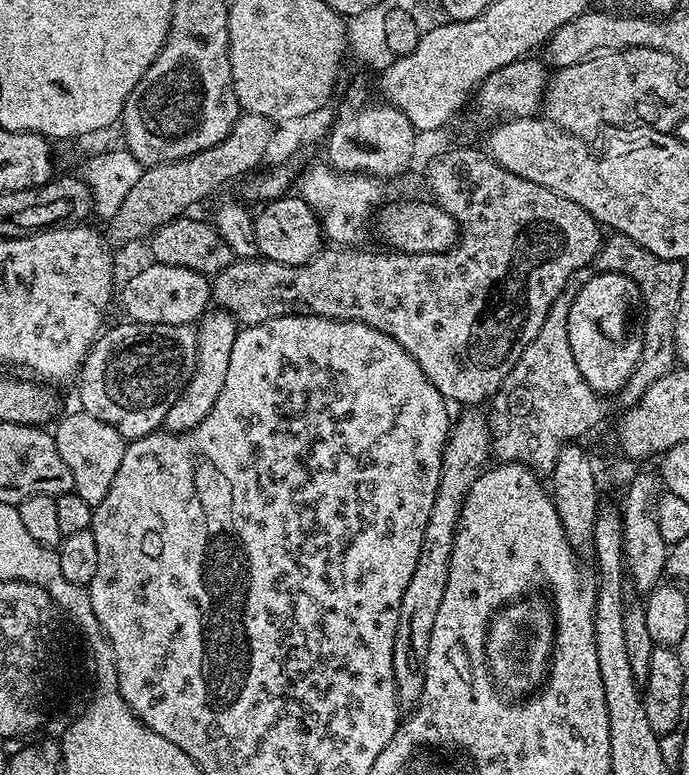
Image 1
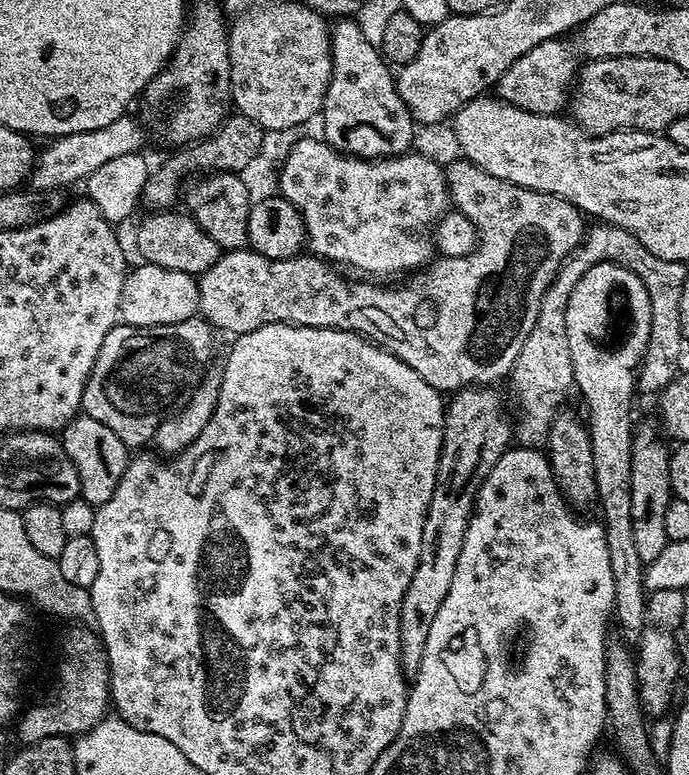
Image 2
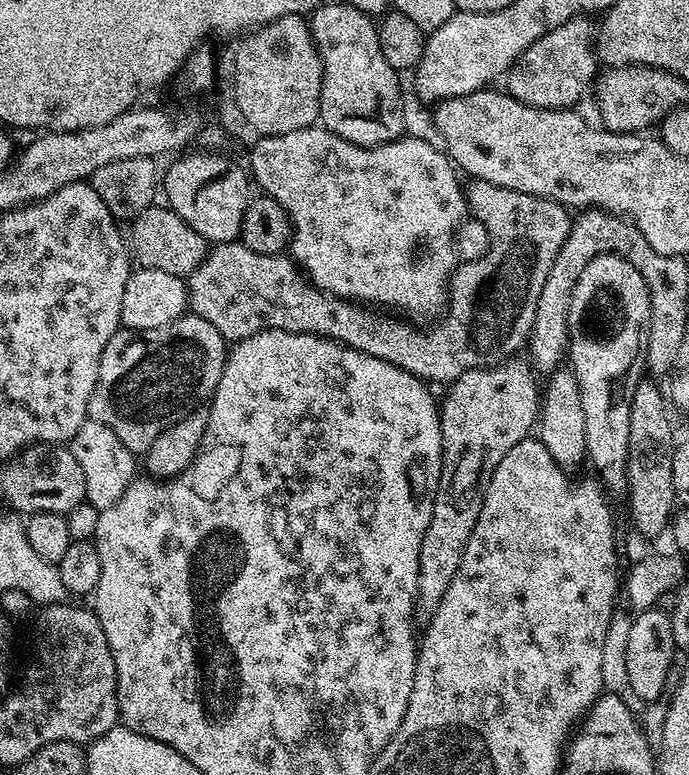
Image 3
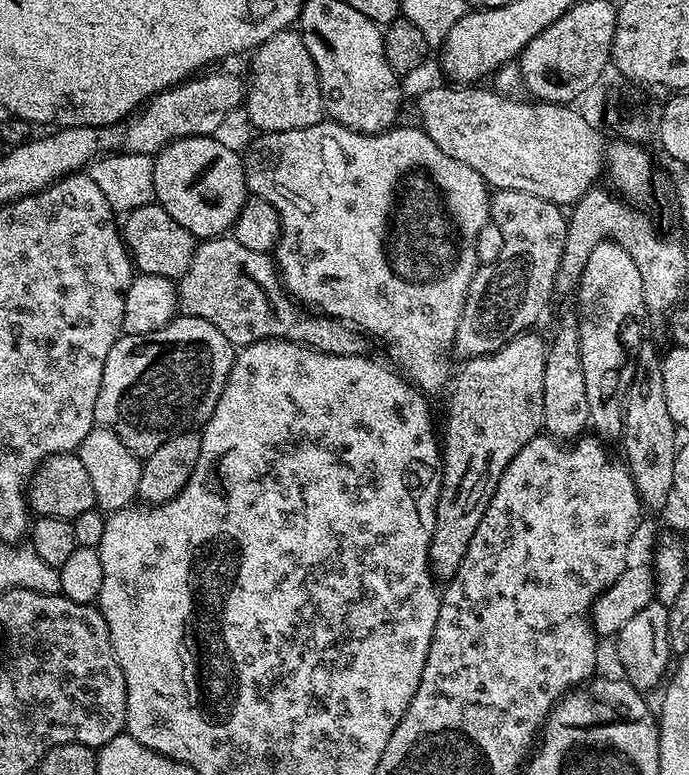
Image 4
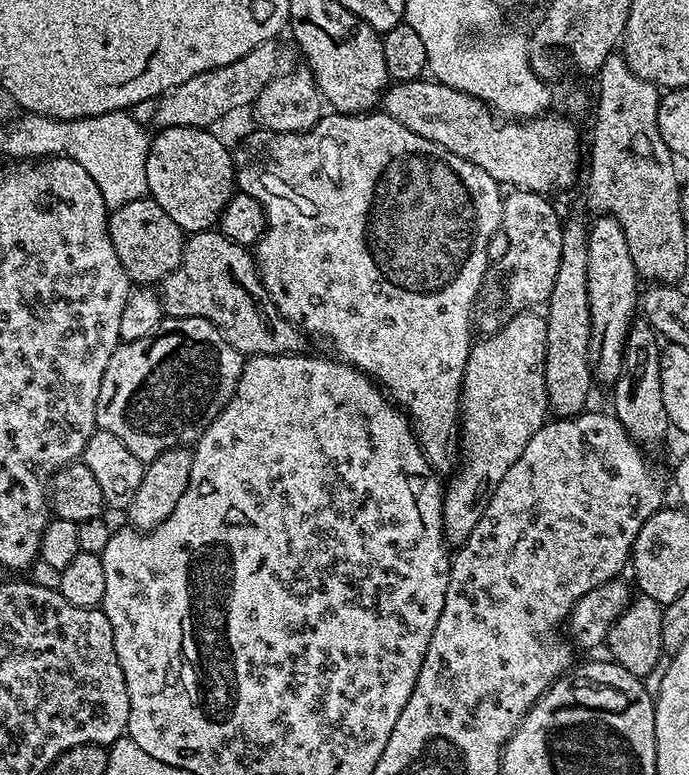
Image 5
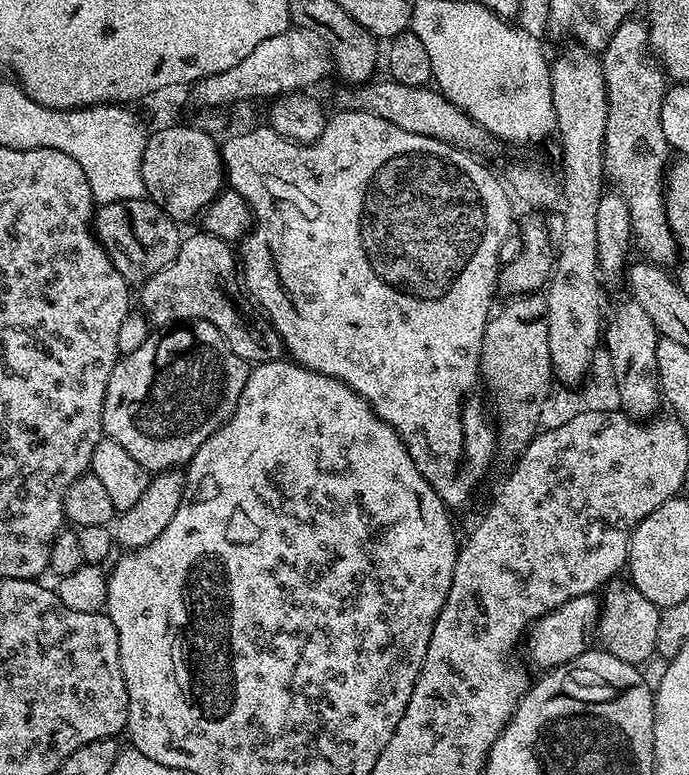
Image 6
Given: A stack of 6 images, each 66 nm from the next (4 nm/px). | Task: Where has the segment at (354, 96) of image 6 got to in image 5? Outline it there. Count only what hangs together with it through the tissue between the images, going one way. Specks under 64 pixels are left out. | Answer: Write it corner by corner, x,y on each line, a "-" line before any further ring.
421,78
419,80
401,80
393,83
391,87
385,91
382,97
382,110
390,118
394,118
394,122
402,122
402,126
406,126
406,130
414,130
414,134
418,134
422,138
426,138
430,142
434,142
438,146
442,146
450,154
458,154
458,158
466,158
466,162
474,162
474,166
478,166
482,170
486,170
486,174
490,174
490,178
494,178
496,183
501,186
507,186
512,190
522,192
537,192
539,196
551,197
552,192
564,192
576,180
576,175
581,175
582,160
580,164
580,132
567,120
564,116
552,116
553,114
545,114
543,116
533,116
531,120
509,120
492,111
488,105
483,104
478,98
474,98
470,94
462,94
462,90
454,90
445,84
437,84
435,79

